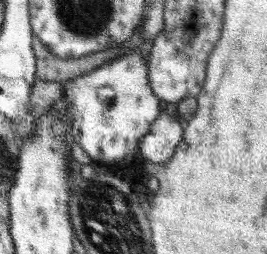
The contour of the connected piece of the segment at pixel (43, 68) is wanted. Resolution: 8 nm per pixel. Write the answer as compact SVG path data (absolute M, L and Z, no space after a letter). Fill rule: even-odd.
M36 37L32 41L32 49L36 57L36 80L60 82L75 80L79 76L95 71L109 64L120 51L119 47L109 48L79 59L60 60L56 58Z

